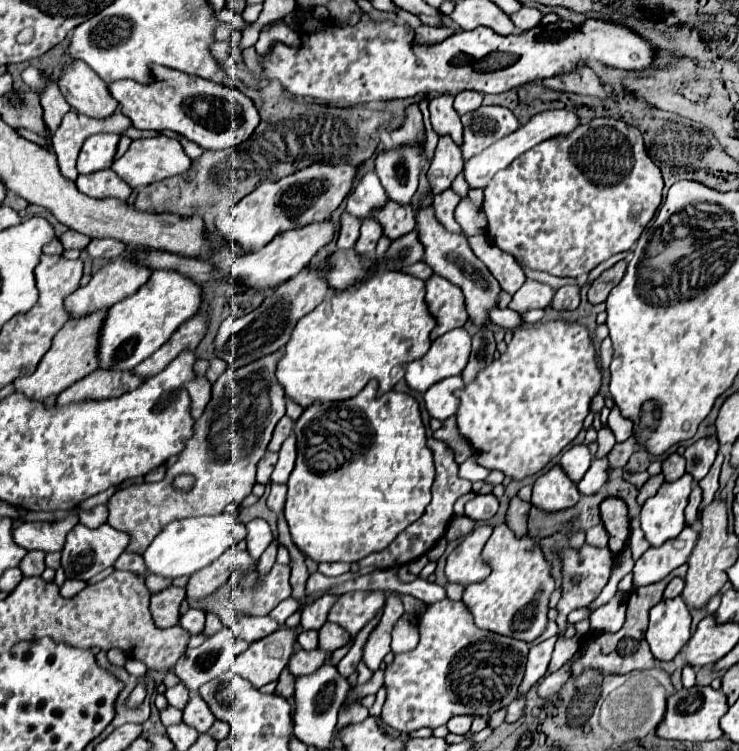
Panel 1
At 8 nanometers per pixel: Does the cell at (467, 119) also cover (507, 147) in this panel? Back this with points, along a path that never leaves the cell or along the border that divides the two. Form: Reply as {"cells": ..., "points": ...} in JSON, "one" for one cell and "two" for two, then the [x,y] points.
{"cells":"two","points":[[465,159],[481,154],[486,148],[493,146],[494,142],[505,138],[508,134],[513,134],[521,125]]}

